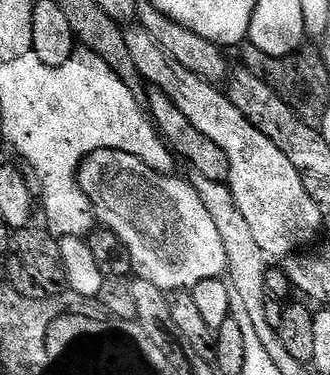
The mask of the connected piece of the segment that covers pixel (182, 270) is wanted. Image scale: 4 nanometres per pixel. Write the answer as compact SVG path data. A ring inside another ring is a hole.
M97 150L84 158L76 173L77 184L80 192L92 203L93 214L96 222L106 232L115 230L115 199L172 199L173 202L181 201L186 204L185 213L192 213L193 225L187 225L187 243L185 243L185 227L179 227L179 231L169 231L169 233L179 233L177 237L169 239L123 239L118 244L129 243L129 250L126 256L131 259L131 265L138 280L144 283L155 285L163 292L173 290L185 290L192 292L192 289L209 279L220 278L227 270L225 247L221 236L214 224L210 214L205 210L205 206L199 201L199 195L188 182L182 178L177 179L175 175L162 175L155 172L149 165L145 165L141 159L129 155L129 153L119 150Z

